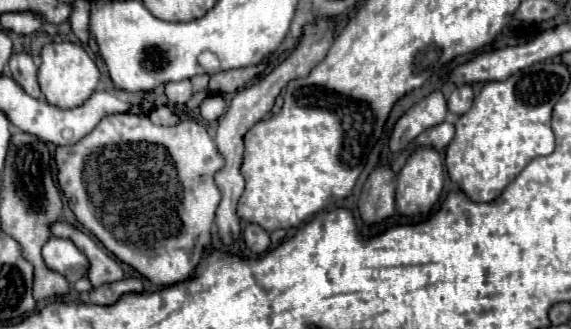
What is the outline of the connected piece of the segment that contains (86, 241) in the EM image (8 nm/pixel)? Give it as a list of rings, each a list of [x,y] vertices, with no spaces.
[[[60,219],[56,223],[50,225],[50,231],[54,237],[64,237],[70,239],[90,261],[90,269],[88,269],[88,279],[94,287],[100,287],[104,283],[112,283],[112,281],[120,281],[124,277],[124,271],[120,269],[120,263],[116,259],[112,259],[90,235],[86,235],[84,231],[80,231],[78,227],[74,227],[72,223]]]

